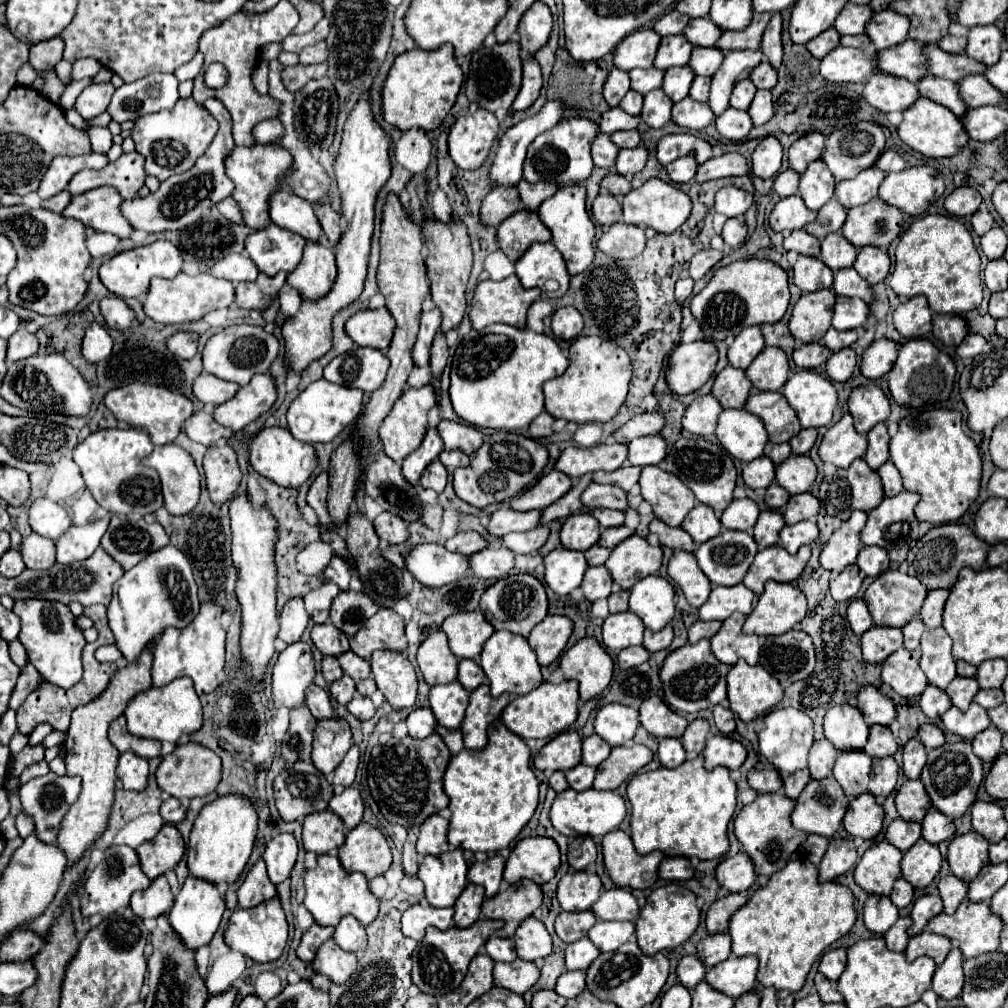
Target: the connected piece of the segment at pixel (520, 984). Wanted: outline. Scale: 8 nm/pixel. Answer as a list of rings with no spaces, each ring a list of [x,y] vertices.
[[[513,960],[513,962],[495,962],[493,970],[495,986],[507,988],[515,994],[525,994],[539,980],[539,968],[533,962]]]

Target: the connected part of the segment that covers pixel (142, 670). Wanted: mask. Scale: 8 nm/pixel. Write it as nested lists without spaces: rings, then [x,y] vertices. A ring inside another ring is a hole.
[[[153,644],[147,646],[147,652],[143,652],[143,656],[139,656],[139,660],[135,660],[135,664],[127,664],[125,668],[119,668],[115,672],[115,678],[111,678],[109,686],[105,688],[105,692],[99,698],[73,710],[71,728],[69,728],[69,736],[65,742],[65,750],[67,750],[65,762],[67,762],[67,774],[81,776],[83,782],[81,782],[81,794],[79,794],[77,802],[69,808],[69,812],[63,820],[63,828],[57,836],[57,844],[67,856],[67,866],[77,862],[79,856],[83,854],[83,850],[89,844],[93,844],[105,830],[109,810],[113,804],[113,790],[115,790],[115,780],[117,780],[115,768],[117,768],[117,758],[119,758],[117,748],[107,738],[107,728],[113,718],[123,714],[127,702],[135,694],[151,688],[151,662],[153,662],[151,648],[153,648]]]

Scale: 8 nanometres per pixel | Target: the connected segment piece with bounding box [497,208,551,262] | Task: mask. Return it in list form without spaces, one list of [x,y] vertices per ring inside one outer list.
[[[525,208],[511,214],[507,220],[503,220],[497,230],[497,236],[499,236],[499,248],[513,262],[519,260],[519,256],[523,256],[523,252],[533,242],[549,242],[551,240],[551,232],[539,220],[537,212],[525,210]]]

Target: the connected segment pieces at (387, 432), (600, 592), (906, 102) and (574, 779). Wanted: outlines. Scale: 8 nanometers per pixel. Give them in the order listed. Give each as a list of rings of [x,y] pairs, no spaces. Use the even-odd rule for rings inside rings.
[[[427,384],[423,388],[405,390],[403,396],[395,402],[393,410],[387,414],[387,418],[383,420],[383,424],[379,428],[379,440],[383,442],[383,450],[391,460],[401,462],[407,454],[411,454],[421,444],[423,434],[427,430],[427,412],[431,406],[435,406],[435,394],[433,394],[431,384]]]
[[[593,566],[587,570],[587,576],[583,578],[581,590],[589,602],[597,598],[607,598],[611,594],[611,574],[605,566]]]
[[[877,72],[865,84],[863,98],[885,114],[905,112],[919,98],[919,86],[899,76]]]
[[[579,764],[579,766],[571,768],[571,770],[567,770],[565,776],[567,776],[567,782],[569,782],[569,786],[573,790],[587,790],[593,784],[595,768],[587,766],[587,764]]]

